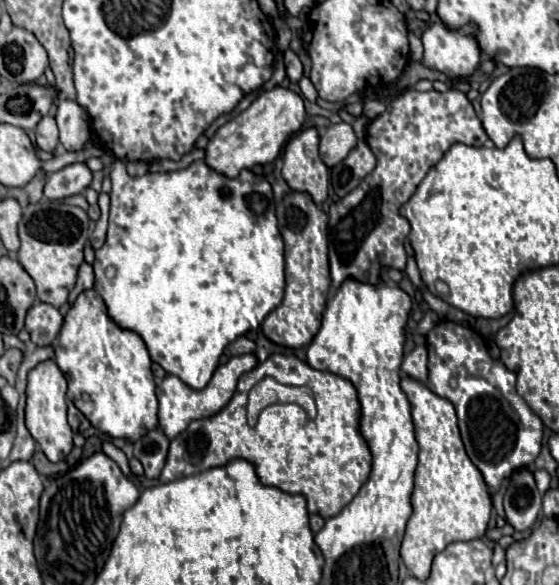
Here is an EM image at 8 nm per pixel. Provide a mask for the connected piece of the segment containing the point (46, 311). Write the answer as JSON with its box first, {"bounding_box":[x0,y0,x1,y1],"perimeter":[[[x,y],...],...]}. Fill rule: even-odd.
{"bounding_box":[25,301,63,347],"perimeter":[[[39,301],[29,309],[25,319],[25,329],[29,331],[31,341],[37,347],[45,347],[47,343],[53,343],[61,325],[63,325],[63,315],[59,313],[59,309]]]}

